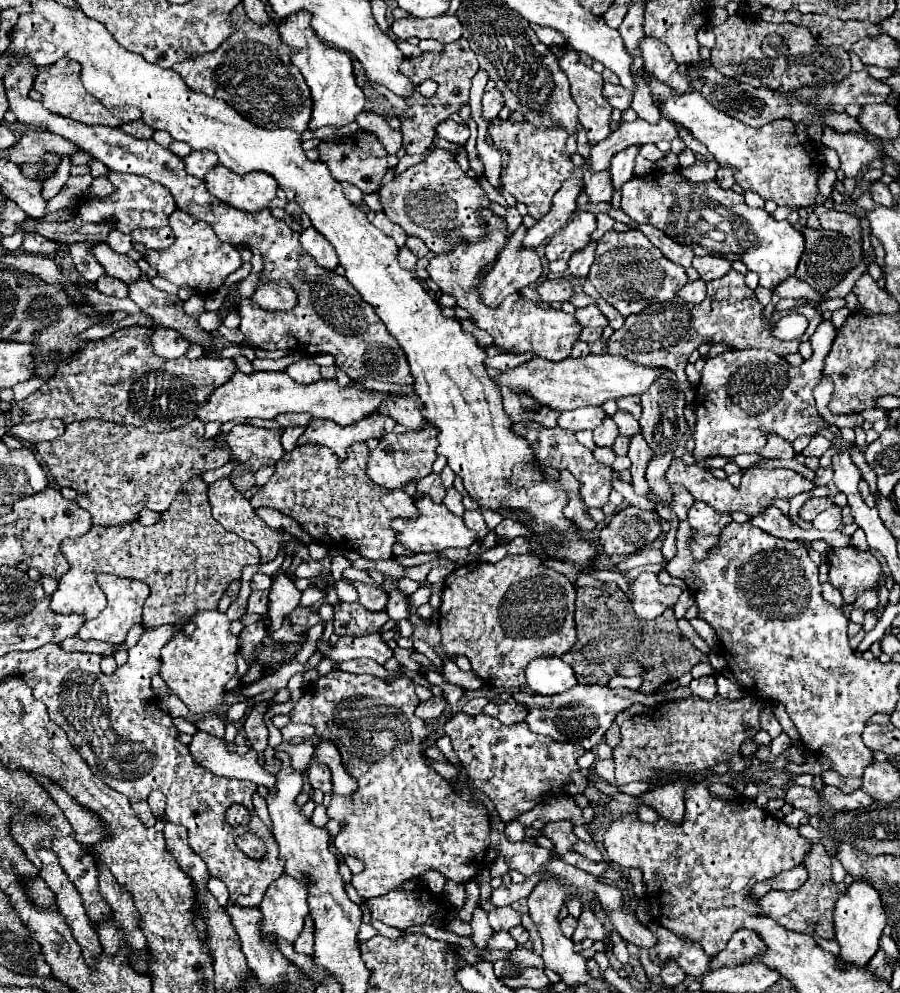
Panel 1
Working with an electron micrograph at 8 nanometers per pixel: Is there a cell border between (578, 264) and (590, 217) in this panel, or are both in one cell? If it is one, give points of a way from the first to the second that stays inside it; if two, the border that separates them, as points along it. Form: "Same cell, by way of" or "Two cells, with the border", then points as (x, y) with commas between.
Two cells, with the border (567, 261), (570, 259), (570, 256), (574, 252), (580, 251), (582, 248), (585, 248), (591, 242), (591, 240)

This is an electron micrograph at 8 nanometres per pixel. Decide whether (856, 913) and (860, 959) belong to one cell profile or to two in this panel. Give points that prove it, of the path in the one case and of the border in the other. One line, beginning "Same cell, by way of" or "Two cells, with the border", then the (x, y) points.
Same cell, by way of (854, 934)

